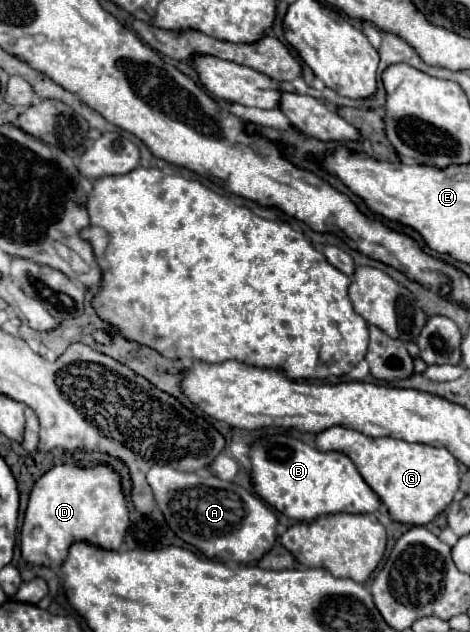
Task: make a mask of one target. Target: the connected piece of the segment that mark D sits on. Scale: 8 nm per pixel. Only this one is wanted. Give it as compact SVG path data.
M56 464L36 480L30 492L20 532L22 556L36 566L58 568L74 540L88 540L108 550L120 550L128 526L130 512L122 492L122 476L110 464Z

